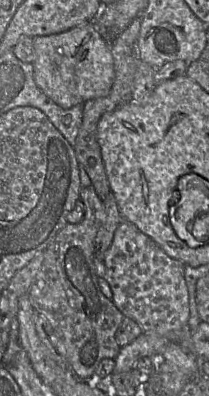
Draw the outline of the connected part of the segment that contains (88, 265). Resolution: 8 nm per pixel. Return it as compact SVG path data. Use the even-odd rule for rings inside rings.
M93 186L81 187L80 198L85 205L85 216L81 223L70 224L59 231L53 241L44 250L44 260L29 290L29 299L33 310L48 320L63 343L69 368L80 380L89 380L103 359L115 359L121 347L117 343L116 333L124 319L122 312L114 302L101 291L95 271L95 238L105 222L105 208Z

